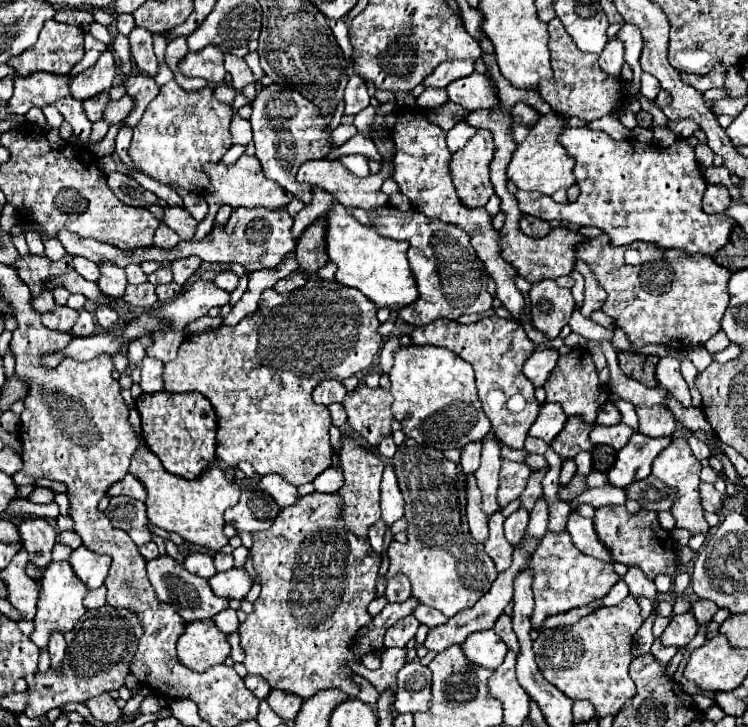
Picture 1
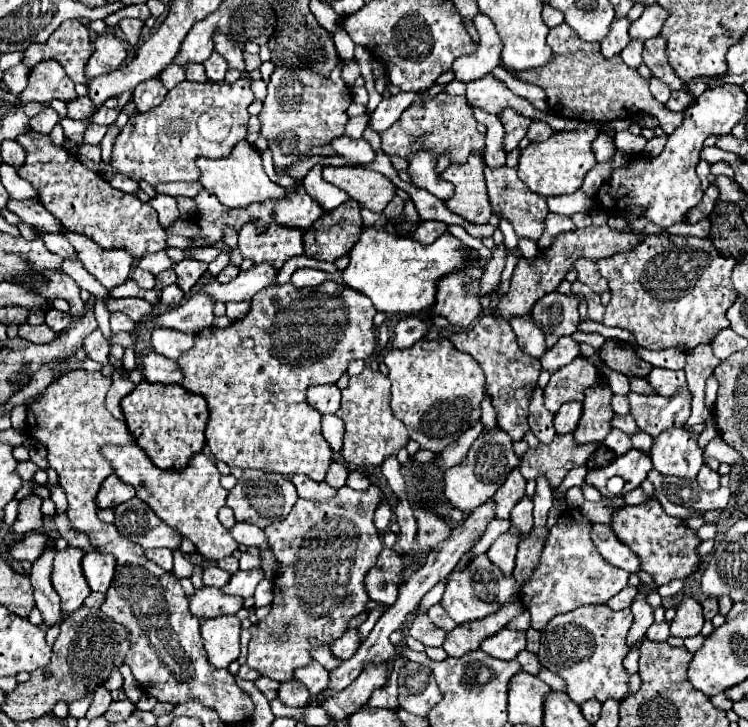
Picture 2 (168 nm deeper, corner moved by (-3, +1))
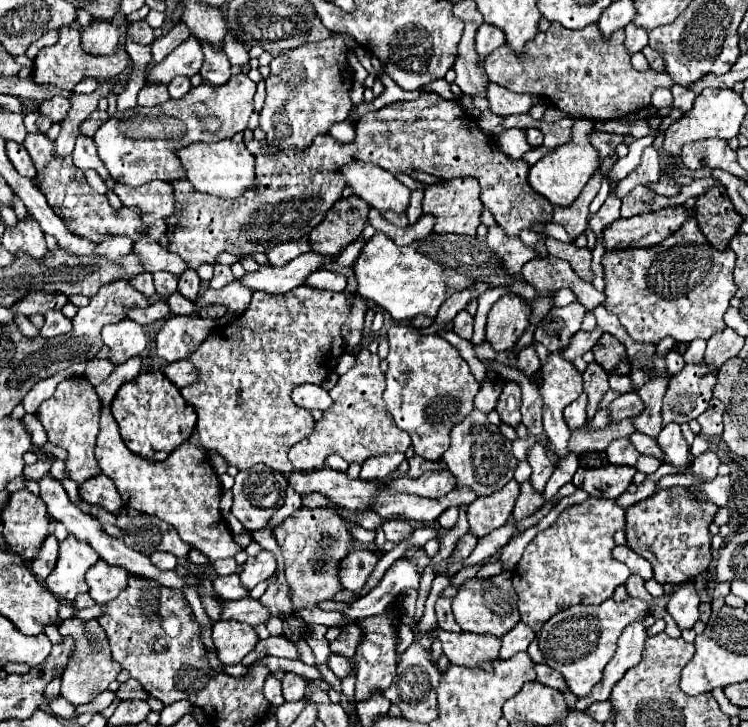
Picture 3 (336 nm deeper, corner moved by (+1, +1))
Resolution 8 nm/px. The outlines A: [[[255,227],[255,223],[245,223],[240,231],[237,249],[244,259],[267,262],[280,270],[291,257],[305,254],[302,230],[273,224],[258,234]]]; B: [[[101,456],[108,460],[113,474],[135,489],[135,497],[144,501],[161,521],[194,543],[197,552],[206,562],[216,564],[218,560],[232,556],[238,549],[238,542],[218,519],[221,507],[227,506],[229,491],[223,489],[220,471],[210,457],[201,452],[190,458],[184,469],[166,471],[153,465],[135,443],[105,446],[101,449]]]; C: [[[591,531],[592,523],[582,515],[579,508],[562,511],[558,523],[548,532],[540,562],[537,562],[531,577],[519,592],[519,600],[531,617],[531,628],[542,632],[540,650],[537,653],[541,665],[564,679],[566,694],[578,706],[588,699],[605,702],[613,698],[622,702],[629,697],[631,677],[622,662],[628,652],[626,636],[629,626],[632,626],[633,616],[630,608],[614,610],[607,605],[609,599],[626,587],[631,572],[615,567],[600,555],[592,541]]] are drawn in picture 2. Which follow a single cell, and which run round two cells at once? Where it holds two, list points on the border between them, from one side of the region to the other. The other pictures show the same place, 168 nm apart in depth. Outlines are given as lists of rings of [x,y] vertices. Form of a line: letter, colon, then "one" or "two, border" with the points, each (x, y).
A: one
B: one
C: two, border (606, 604), (585, 604), (571, 611), (556, 614), (541, 629), (542, 631)

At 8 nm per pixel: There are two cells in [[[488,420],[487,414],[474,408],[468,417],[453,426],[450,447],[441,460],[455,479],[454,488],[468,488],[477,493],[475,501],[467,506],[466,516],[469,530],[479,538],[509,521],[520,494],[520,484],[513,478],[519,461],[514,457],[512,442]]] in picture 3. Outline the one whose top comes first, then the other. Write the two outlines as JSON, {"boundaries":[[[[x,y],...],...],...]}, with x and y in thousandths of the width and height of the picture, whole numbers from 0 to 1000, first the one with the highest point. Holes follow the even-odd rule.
{"boundaries":[[[[634,561],[626,574],[606,586],[602,615],[590,633],[608,659],[607,671],[626,671],[638,678],[638,684],[658,681],[671,673],[687,656],[694,635],[687,629],[684,608],[671,598],[667,587],[652,578],[651,569]]],[[[684,657],[663,678],[630,689],[623,704],[627,729],[643,740],[659,728],[671,725],[683,713],[693,680],[695,666]]]]}

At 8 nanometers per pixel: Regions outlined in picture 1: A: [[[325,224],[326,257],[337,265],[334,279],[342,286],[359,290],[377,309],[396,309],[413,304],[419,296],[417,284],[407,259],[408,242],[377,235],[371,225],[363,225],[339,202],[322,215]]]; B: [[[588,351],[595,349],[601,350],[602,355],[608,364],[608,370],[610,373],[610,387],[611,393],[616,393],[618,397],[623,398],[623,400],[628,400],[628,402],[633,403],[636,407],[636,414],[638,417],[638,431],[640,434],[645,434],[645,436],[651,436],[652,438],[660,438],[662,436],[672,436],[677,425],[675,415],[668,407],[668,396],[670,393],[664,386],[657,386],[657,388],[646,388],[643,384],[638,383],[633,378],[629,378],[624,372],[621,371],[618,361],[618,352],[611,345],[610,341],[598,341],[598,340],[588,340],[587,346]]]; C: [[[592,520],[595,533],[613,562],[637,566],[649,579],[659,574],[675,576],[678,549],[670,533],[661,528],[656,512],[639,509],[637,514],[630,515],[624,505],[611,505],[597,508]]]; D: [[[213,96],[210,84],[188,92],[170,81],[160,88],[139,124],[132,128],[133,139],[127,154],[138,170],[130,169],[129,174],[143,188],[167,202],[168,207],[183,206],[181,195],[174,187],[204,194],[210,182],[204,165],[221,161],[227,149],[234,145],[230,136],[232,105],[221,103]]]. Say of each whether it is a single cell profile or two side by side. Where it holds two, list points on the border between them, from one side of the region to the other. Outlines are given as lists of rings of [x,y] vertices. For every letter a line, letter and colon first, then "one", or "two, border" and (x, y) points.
A: one
B: two, border (667, 406), (656, 404), (636, 407)
C: one
D: two, border (137, 170), (142, 171), (154, 180), (173, 187)

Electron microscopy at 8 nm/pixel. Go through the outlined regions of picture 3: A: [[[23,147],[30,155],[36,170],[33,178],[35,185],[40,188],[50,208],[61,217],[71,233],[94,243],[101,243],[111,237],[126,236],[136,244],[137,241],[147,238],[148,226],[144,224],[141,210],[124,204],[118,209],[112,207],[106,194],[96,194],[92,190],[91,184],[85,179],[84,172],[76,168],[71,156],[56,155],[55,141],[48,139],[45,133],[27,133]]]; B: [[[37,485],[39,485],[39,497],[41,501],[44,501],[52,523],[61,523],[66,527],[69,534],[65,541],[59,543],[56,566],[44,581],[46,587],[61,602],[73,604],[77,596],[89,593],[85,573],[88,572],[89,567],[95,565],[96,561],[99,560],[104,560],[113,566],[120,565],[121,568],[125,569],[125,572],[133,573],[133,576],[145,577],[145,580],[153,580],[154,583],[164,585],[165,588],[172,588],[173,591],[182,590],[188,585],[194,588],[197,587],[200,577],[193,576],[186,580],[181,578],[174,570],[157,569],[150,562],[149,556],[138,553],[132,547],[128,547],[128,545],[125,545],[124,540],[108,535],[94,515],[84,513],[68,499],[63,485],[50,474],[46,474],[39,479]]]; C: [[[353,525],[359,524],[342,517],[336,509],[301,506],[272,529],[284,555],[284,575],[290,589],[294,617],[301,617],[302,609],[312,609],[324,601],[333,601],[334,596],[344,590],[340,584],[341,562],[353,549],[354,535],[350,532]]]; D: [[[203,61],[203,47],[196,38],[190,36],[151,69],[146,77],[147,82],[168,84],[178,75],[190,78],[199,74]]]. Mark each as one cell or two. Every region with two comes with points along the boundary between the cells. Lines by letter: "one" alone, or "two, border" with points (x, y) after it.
A: one
B: two, border (69, 535), (71, 534), (77, 540), (85, 541), (101, 559)
C: one
D: one

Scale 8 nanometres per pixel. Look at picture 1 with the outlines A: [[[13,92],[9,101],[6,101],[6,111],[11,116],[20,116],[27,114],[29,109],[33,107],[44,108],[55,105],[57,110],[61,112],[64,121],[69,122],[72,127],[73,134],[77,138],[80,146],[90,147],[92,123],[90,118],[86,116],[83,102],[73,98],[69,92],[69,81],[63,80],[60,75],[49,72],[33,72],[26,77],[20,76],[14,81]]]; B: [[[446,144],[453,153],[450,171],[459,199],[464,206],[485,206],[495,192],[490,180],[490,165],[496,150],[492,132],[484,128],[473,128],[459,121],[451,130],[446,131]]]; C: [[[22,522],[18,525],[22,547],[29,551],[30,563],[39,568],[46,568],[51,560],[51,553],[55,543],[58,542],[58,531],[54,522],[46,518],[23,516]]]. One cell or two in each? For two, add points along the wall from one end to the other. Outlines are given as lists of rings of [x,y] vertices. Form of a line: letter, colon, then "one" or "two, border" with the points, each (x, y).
A: one
B: two, border (476, 129), (466, 144), (453, 153)
C: one

